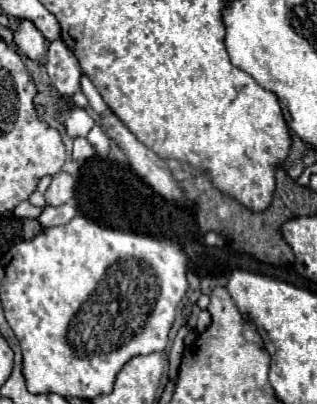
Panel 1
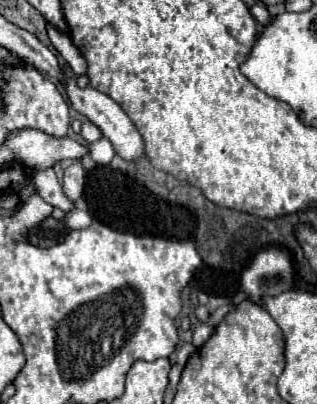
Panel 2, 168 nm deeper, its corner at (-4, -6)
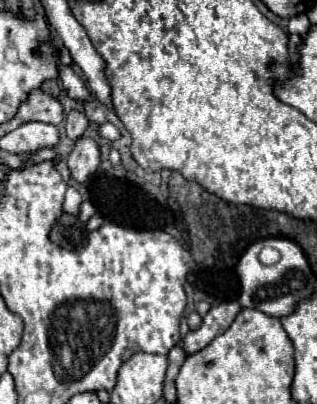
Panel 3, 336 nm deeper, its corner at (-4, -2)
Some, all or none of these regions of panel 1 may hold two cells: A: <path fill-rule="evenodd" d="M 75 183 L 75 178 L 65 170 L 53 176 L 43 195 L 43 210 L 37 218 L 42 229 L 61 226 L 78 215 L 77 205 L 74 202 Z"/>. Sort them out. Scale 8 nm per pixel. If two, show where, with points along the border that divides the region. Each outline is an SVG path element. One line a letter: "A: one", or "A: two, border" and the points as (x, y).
A: two, border (73, 202), (59, 205), (44, 205)

